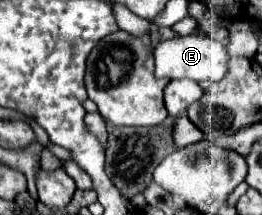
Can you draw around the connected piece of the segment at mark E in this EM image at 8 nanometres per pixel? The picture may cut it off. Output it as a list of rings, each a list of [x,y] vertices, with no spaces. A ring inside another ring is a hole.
[[[190,34],[190,36],[176,36],[172,40],[164,40],[154,50],[156,58],[156,76],[160,78],[190,78],[196,82],[204,80],[222,80],[228,74],[228,52],[226,44],[212,40],[206,34]]]

